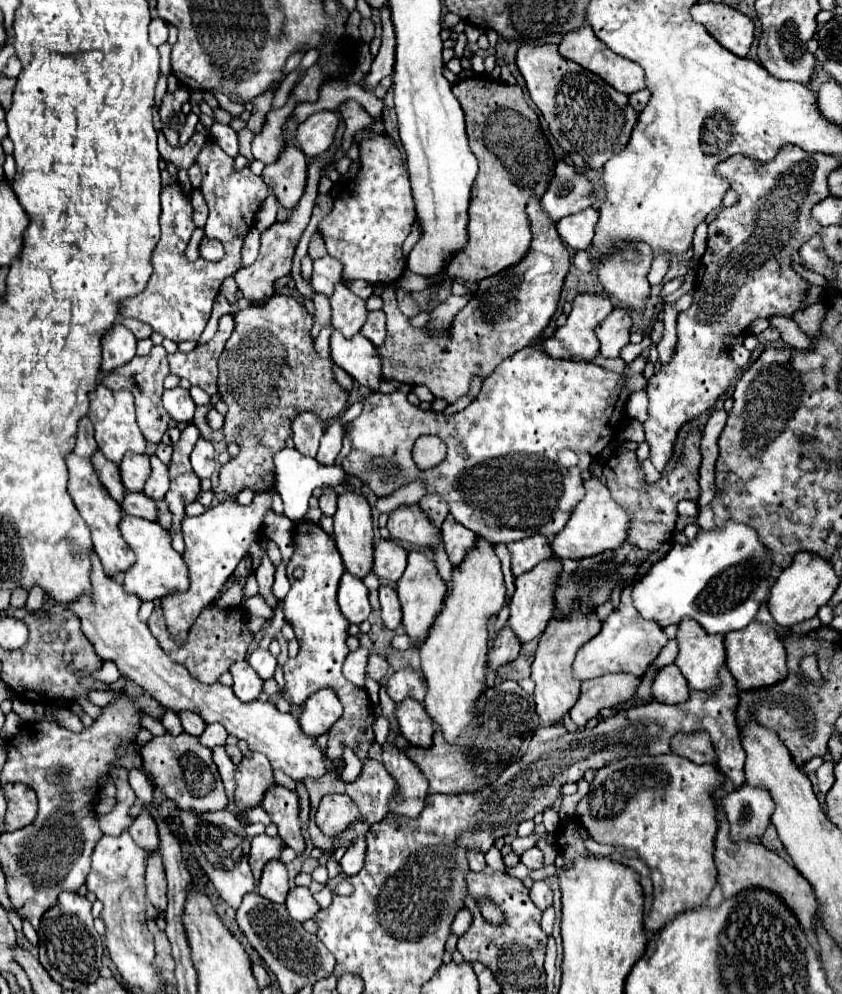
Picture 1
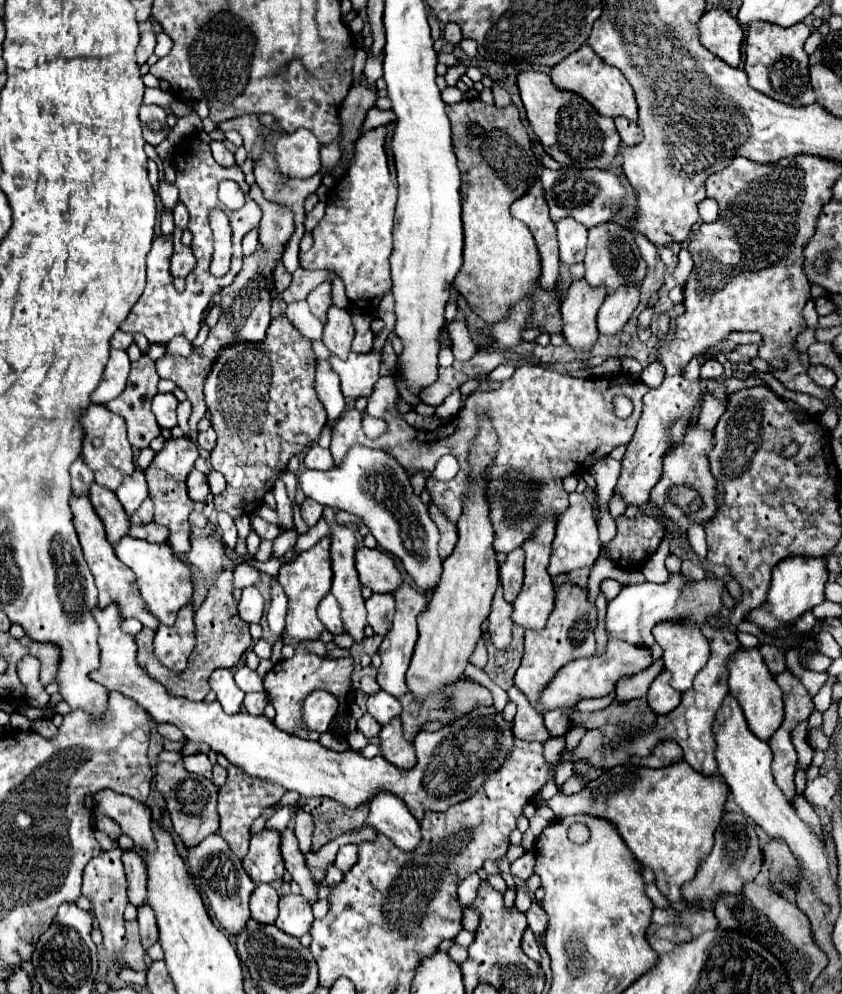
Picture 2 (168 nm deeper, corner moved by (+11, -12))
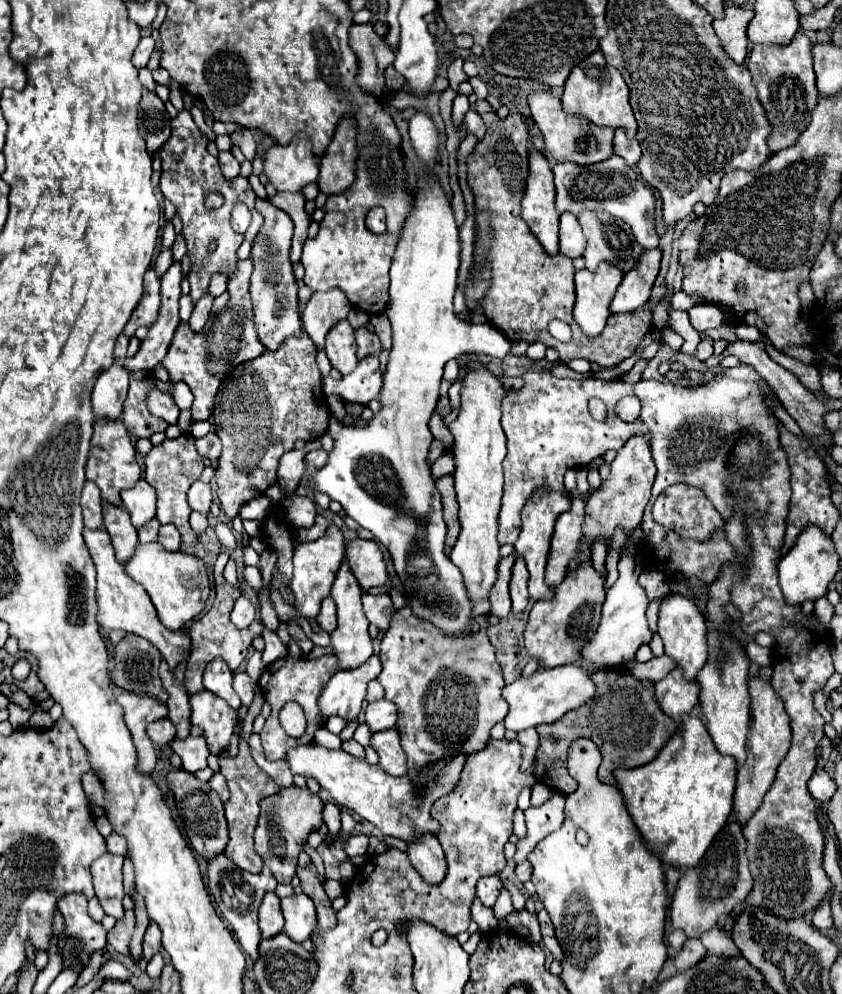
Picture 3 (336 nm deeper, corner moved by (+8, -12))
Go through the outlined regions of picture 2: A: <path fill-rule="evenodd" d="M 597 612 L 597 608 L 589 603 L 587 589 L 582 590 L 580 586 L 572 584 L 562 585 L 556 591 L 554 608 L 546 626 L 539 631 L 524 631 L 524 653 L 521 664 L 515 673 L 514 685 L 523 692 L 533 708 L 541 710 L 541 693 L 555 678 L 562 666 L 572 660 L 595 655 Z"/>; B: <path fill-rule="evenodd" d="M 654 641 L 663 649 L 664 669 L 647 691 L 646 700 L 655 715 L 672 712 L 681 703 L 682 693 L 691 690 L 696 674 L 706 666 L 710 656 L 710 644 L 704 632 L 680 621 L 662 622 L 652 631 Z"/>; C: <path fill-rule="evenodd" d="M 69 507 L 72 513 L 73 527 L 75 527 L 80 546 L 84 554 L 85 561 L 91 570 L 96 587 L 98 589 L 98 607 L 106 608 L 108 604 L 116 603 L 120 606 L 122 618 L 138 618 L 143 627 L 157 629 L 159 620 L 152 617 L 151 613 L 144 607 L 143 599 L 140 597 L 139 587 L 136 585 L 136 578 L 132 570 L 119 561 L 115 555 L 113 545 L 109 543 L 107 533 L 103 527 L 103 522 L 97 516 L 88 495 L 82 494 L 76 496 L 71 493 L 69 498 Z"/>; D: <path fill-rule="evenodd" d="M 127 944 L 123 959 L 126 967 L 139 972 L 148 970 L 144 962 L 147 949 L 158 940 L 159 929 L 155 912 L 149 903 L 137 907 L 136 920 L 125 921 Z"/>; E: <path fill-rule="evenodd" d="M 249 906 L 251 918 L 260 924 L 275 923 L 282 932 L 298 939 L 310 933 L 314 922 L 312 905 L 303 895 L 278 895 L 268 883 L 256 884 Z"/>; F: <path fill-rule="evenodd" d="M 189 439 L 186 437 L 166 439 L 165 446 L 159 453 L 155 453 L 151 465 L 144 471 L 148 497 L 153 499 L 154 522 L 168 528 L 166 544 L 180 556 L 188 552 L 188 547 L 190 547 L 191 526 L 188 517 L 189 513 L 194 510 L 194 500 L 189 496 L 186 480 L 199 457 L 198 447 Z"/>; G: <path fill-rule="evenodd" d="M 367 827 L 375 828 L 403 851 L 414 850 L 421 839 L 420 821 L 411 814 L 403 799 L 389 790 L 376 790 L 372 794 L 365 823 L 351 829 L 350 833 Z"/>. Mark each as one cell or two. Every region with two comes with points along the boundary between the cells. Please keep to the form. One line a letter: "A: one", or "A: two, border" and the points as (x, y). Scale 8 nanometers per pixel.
A: one
B: two, border (663, 669), (670, 674), (669, 683), (681, 693)
C: one
D: two, border (136, 920), (141, 943), (146, 949)
E: two, border (280, 895), (277, 901), (275, 922)
F: one
G: one

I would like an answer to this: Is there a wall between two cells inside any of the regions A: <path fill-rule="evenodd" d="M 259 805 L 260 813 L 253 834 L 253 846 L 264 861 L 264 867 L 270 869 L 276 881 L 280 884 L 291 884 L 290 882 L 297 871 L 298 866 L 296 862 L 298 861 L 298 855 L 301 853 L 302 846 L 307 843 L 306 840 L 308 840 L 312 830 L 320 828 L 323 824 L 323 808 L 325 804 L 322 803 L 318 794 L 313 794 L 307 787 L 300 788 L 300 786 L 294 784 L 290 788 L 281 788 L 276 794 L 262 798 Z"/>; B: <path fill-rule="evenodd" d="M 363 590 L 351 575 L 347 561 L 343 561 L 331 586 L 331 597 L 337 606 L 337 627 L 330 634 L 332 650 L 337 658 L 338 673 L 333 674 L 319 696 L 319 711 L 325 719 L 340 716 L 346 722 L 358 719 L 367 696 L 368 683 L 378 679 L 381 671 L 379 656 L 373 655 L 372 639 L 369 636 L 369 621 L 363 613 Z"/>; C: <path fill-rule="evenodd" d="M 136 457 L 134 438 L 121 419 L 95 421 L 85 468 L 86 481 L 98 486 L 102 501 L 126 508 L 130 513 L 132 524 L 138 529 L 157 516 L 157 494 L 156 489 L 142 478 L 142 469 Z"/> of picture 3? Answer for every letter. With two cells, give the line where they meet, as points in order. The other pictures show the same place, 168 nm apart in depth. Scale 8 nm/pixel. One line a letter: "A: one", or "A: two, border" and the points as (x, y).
A: one
B: two, border (372, 655), (356, 667), (339, 670)
C: two, border (141, 477), (135, 485), (124, 489), (120, 493), (123, 506)

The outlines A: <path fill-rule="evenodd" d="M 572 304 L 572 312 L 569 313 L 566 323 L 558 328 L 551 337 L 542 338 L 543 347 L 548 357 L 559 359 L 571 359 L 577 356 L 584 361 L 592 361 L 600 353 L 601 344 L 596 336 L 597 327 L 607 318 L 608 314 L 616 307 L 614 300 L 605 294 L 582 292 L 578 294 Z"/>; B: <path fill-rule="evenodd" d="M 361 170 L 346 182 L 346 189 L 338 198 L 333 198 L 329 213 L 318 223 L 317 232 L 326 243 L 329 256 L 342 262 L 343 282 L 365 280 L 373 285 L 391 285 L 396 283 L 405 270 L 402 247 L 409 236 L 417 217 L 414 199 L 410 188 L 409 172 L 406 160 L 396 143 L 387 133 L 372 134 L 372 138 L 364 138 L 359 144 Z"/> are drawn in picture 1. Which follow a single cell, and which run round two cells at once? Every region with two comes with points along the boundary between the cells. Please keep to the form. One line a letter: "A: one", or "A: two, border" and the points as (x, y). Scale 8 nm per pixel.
A: one
B: one

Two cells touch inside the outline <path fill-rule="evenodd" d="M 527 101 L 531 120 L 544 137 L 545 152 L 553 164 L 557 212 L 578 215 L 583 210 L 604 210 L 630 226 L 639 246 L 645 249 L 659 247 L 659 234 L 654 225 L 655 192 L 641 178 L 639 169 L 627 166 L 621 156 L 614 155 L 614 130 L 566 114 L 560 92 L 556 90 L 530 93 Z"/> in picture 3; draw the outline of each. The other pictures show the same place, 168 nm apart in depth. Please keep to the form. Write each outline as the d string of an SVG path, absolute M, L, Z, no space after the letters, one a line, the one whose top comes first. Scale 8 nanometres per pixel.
M556 90L533 92L527 98L531 120L541 132L546 144L546 153L552 164L572 162L579 166L589 166L603 162L614 155L614 130L596 126L583 117L566 114L561 103L560 92Z
M613 155L603 162L589 166L579 166L572 162L555 163L552 170L558 213L572 212L578 215L583 210L604 210L630 226L639 246L645 249L659 247L659 234L654 225L655 192L641 178L639 169L627 166L621 156Z

